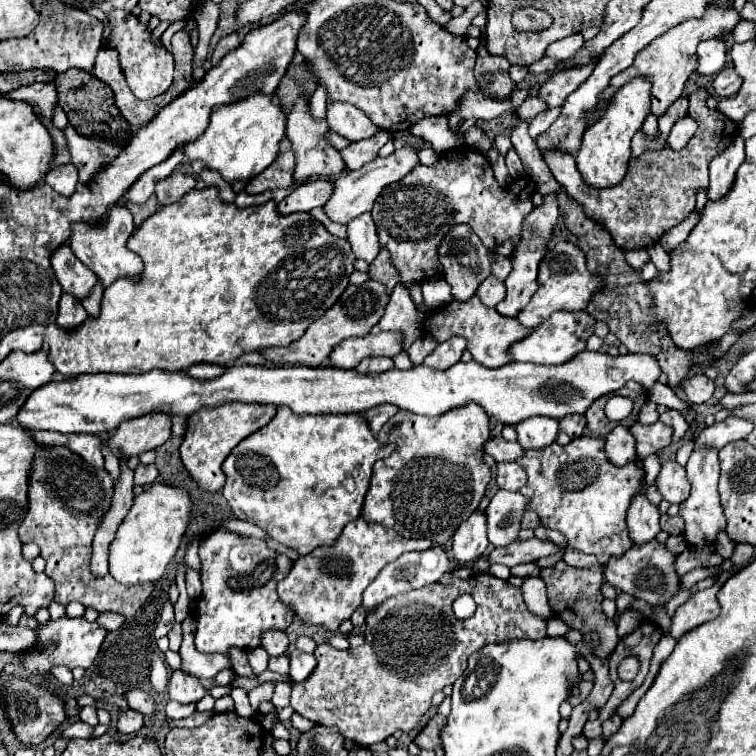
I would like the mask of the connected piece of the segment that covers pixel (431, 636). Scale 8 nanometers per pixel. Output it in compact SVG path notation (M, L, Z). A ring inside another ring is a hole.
M451 571L449 585L433 583L423 589L413 589L389 597L385 603L367 613L367 625L369 623L379 623L379 627L367 627L365 643L355 649L351 647L345 651L337 651L327 643L321 643L313 653L317 659L317 669L311 673L309 681L295 683L291 695L291 707L299 715L321 725L337 727L345 739L351 739L361 747L385 741L395 731L413 731L419 725L421 717L429 711L431 697L443 687L455 683L455 679L467 667L467 657L481 649L481 645L509 641L513 637L547 637L547 619L527 609L521 589L509 585L509 581L493 577L491 573L477 573L467 579L461 579L455 571ZM461 593L469 593L477 603L475 615L465 621L457 619L451 609L453 599Z

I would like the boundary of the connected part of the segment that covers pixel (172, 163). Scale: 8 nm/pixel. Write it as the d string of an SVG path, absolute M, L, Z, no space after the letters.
M179 147L179 149L175 149L175 153L167 159L167 161L163 161L163 163L159 163L157 167L151 167L151 169L147 169L131 187L129 187L129 191L117 201L119 205L123 205L123 203L137 203L137 205L143 205L143 203L147 203L147 199L155 193L155 185L161 181L161 179L165 179L165 177L169 177L171 173L173 173L173 169L179 165L183 161L183 149Z

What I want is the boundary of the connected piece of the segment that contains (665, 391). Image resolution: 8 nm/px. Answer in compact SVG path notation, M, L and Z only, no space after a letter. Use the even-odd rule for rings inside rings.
M656 382L649 390L649 399L657 405L666 405L669 409L678 410L684 417L690 411L690 406L679 399L669 386Z

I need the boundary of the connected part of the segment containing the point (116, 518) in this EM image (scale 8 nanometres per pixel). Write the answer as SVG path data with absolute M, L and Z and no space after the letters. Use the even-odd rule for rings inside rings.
M119 459L121 465L121 475L115 483L115 495L113 495L113 505L109 509L109 513L103 517L101 529L95 535L93 541L93 559L91 559L91 571L97 577L107 575L109 563L107 563L107 555L109 555L109 543L115 537L117 527L121 525L121 521L125 519L125 513L131 509L133 505L133 471L127 467L127 459Z

